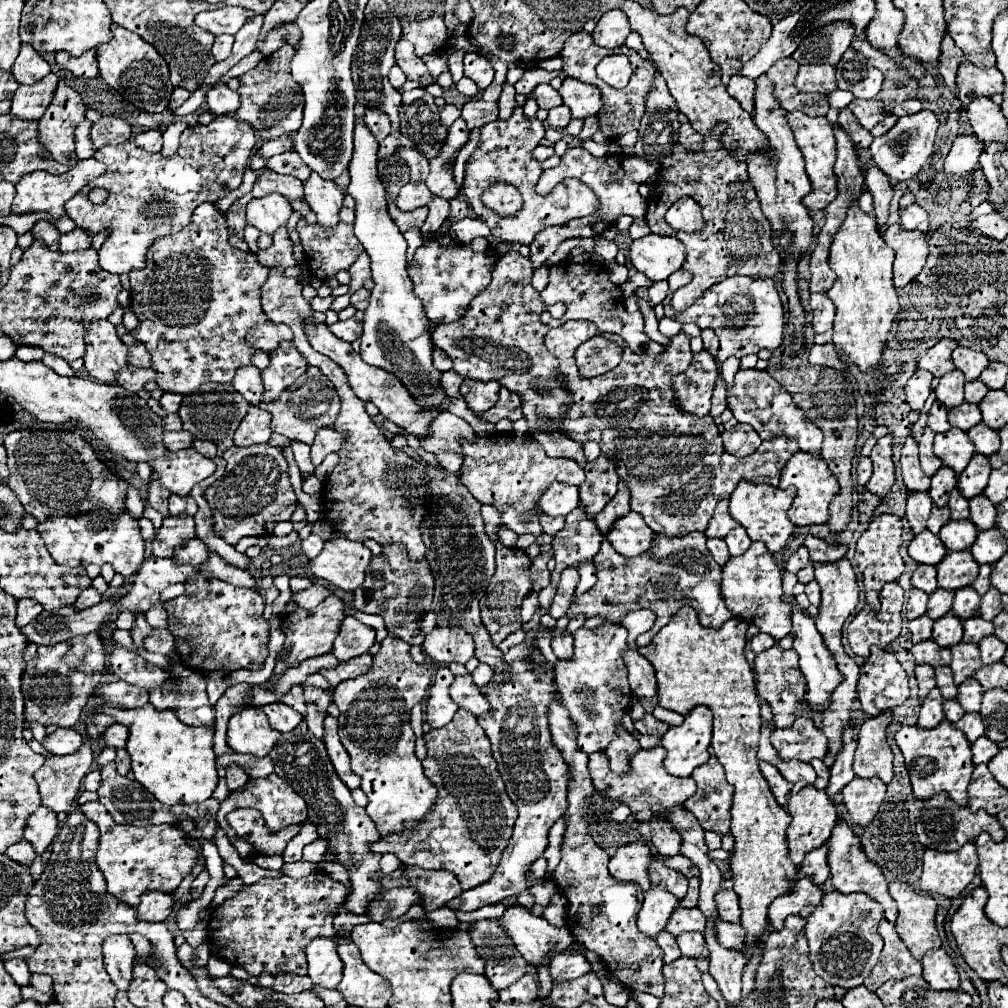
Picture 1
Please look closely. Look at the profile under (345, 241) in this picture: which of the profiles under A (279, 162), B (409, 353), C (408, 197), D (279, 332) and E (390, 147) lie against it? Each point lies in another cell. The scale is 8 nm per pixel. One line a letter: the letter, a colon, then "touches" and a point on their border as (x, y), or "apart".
A: apart
B: touches (357, 238)
C: apart
D: apart
E: apart

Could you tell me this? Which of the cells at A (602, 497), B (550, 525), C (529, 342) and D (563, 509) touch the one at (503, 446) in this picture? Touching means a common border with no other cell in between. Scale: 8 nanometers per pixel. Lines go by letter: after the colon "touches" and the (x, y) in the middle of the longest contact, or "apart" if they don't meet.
A: touches (584, 476)
B: touches (539, 522)
C: touches (555, 457)
D: touches (550, 486)

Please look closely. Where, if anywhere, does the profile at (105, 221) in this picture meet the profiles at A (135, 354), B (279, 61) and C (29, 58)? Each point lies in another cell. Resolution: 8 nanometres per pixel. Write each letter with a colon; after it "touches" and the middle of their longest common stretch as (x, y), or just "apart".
A: apart
B: touches (247, 124)
C: apart

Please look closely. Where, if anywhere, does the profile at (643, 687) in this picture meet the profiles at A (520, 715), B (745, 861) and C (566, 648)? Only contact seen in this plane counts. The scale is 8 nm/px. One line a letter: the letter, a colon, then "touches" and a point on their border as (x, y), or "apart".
A: apart
B: touches (651, 666)
C: apart

